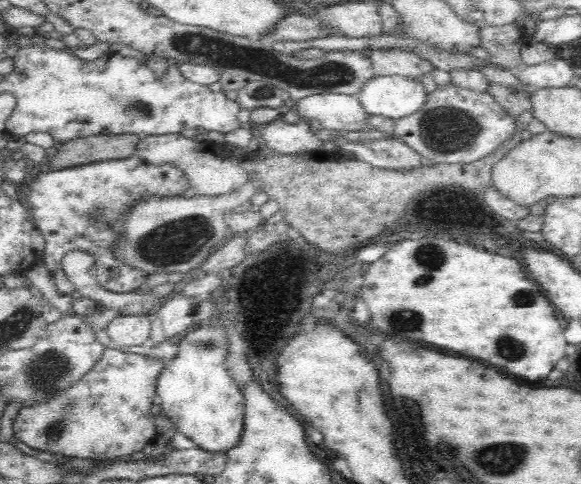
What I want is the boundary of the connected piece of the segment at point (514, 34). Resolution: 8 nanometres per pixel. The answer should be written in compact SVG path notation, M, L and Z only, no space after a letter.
M517 24L483 27L480 30L481 47L492 56L496 66L506 70L522 67L520 49L531 40L528 34L518 28Z

